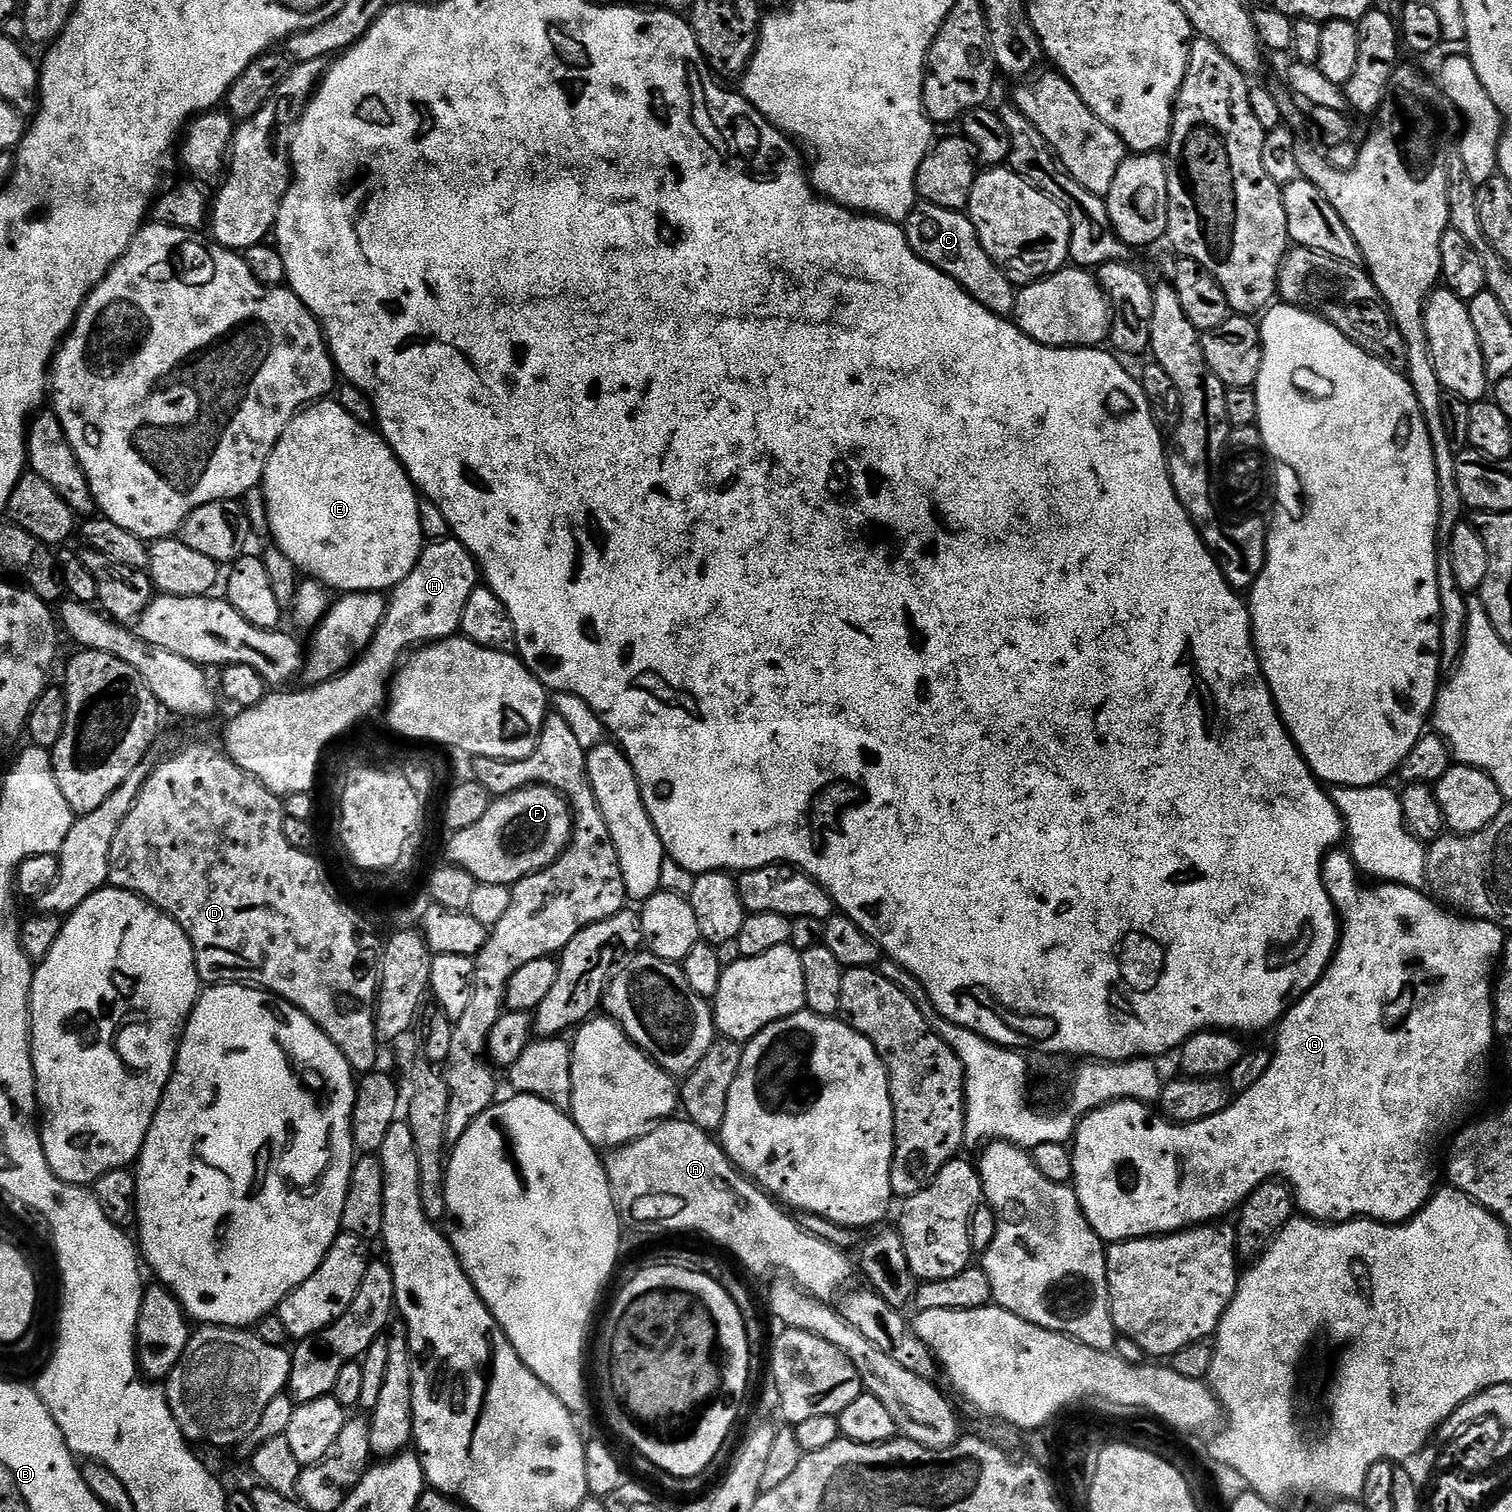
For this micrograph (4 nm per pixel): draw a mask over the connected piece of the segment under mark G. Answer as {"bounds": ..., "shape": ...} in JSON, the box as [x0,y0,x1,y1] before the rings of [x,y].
{"bounds":[1070,850,1505,1242],"shape":[[[1347,850],[1327,852],[1320,867],[1320,877],[1342,921],[1336,952],[1332,955],[1324,977],[1293,1004],[1275,1029],[1276,1048],[1262,1079],[1250,1086],[1250,1090],[1239,1093],[1228,1107],[1214,1114],[1214,1118],[1193,1124],[1174,1124],[1157,1118],[1149,1105],[1133,1100],[1115,1100],[1112,1104],[1103,1104],[1089,1116],[1081,1118],[1070,1144],[1074,1162],[1072,1180],[1084,1217],[1101,1240],[1119,1242],[1141,1240],[1144,1236],[1166,1236],[1169,1232],[1183,1232],[1186,1228],[1219,1221],[1227,1217],[1224,1216],[1227,1212],[1235,1213],[1255,1188],[1269,1183],[1273,1178],[1279,1178],[1289,1185],[1296,1197],[1297,1209],[1307,1219],[1317,1222],[1347,1222],[1363,1218],[1378,1220],[1381,1224],[1402,1224],[1422,1211],[1432,1199],[1433,1192],[1437,1191],[1436,1164],[1432,1161],[1436,1139],[1443,1134],[1447,1124],[1455,1120],[1467,1121],[1473,1115],[1471,1112],[1483,1098],[1484,1087],[1488,1084],[1488,1059],[1497,1043],[1494,977],[1504,955],[1505,929],[1488,920],[1450,914],[1447,907],[1441,906],[1431,895],[1418,888],[1387,882],[1372,886],[1376,888],[1363,888],[1360,885],[1361,873],[1352,863],[1352,854]]]}

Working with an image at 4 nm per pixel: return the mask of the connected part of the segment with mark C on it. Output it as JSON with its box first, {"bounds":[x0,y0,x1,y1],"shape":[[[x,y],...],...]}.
{"bounds":[902,202,1017,318],"shape":[[[920,202],[907,220],[903,221],[902,227],[918,258],[942,270],[942,274],[954,278],[954,282],[958,282],[958,286],[962,286],[966,294],[986,306],[986,310],[1005,318],[1015,313],[1017,285],[1012,285],[1015,283],[1008,273],[997,266],[990,254],[986,254],[978,238],[978,230],[974,230],[971,218],[963,211],[955,212],[949,208]]]}

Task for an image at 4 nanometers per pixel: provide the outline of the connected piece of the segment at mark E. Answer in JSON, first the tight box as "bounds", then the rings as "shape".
{"bounds":[262,398,426,593],"shape":[[[325,398],[318,400],[314,404],[301,408],[296,413],[296,417],[289,422],[282,438],[274,446],[274,450],[268,459],[268,465],[264,467],[262,491],[264,502],[268,505],[268,531],[271,539],[276,539],[273,540],[275,547],[280,548],[282,554],[286,554],[286,558],[290,558],[290,562],[294,562],[296,569],[303,573],[305,577],[320,581],[329,590],[337,588],[337,593],[387,593],[397,584],[403,582],[410,574],[410,570],[414,570],[421,552],[426,547],[422,526],[418,518],[418,506],[421,497],[418,495],[416,485],[408,477],[408,471],[404,469],[399,458],[392,453],[392,447],[386,443],[379,431],[375,427],[358,422],[358,418],[350,418],[350,414],[346,414],[346,410],[342,410],[339,399]]]}

